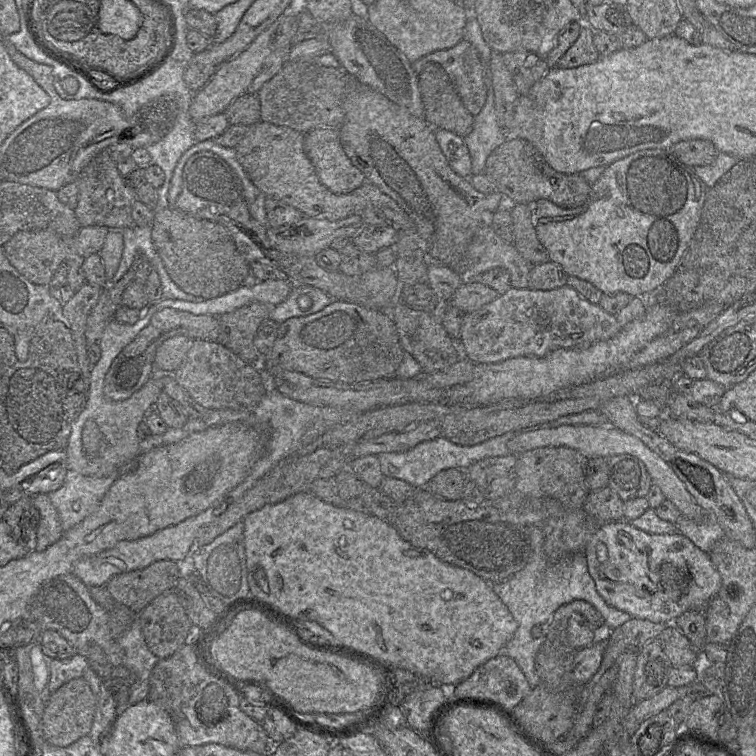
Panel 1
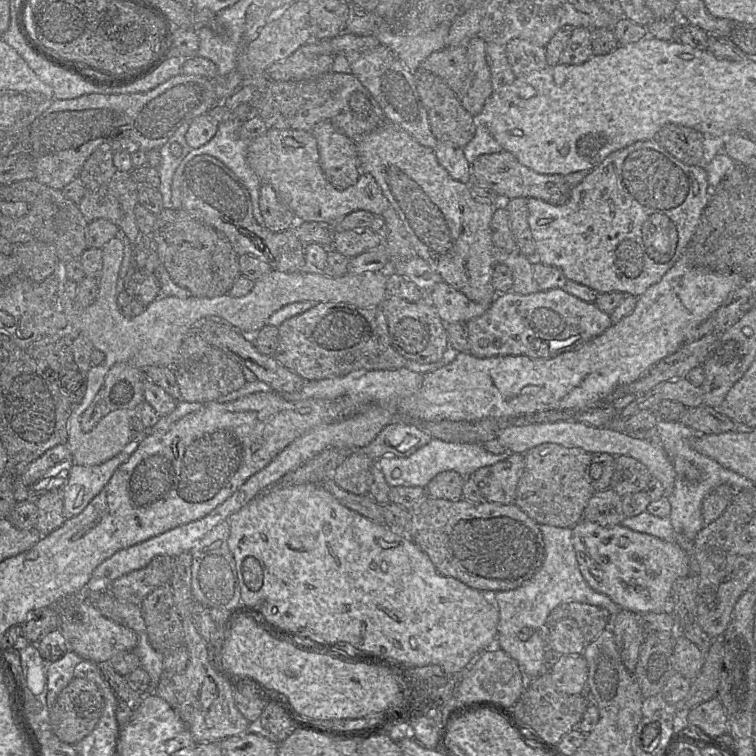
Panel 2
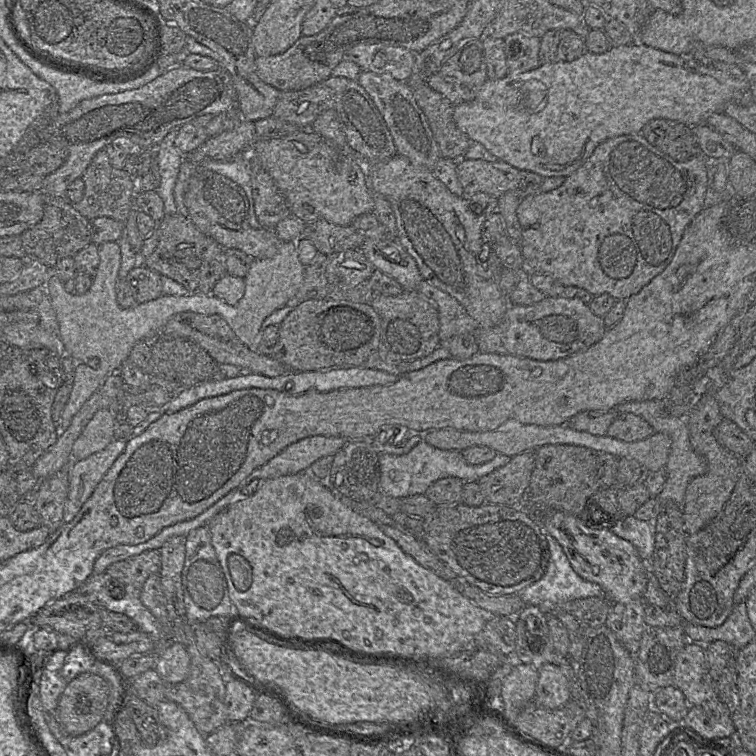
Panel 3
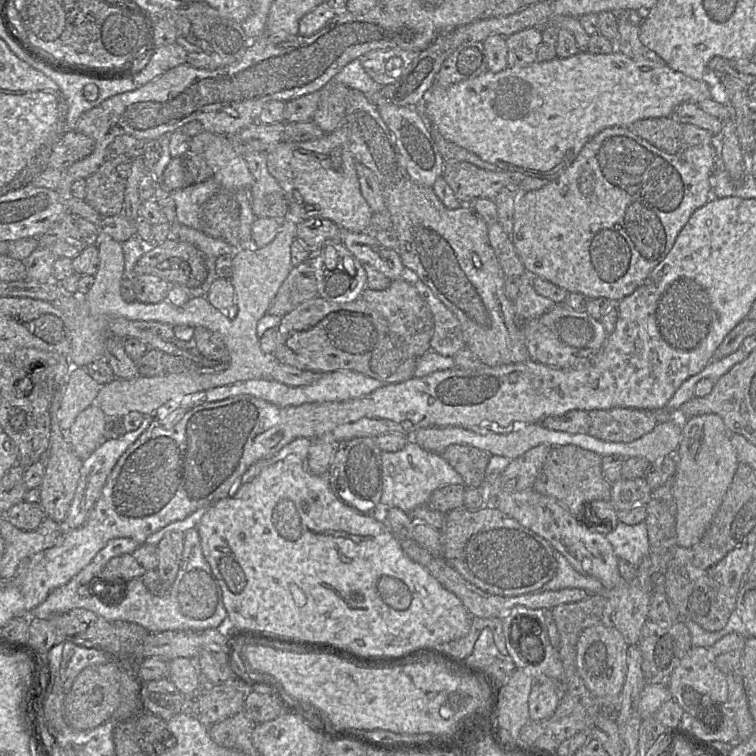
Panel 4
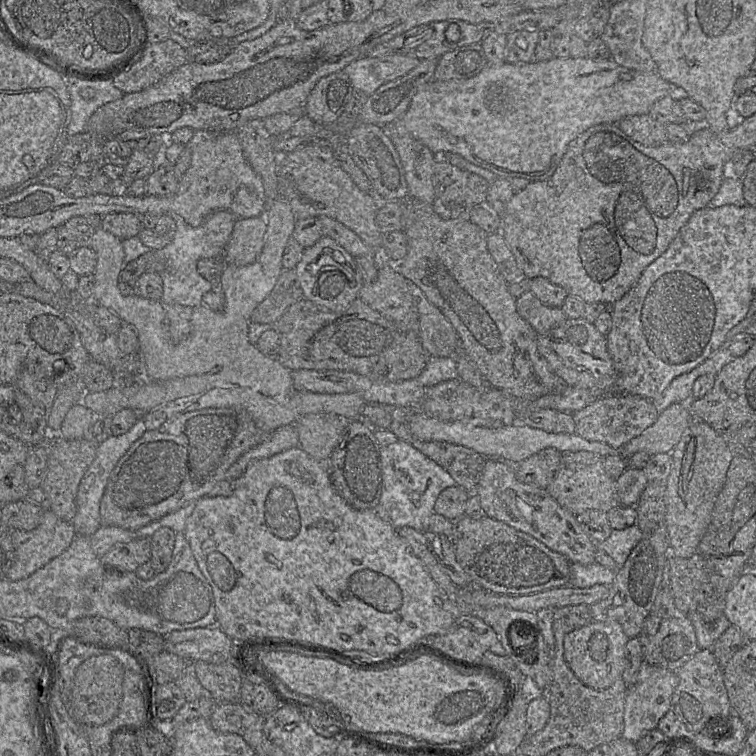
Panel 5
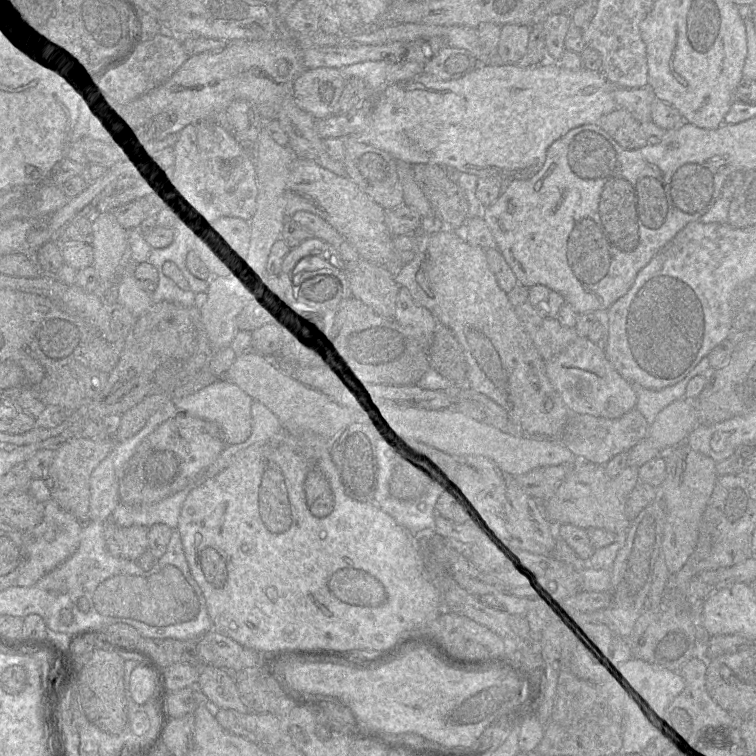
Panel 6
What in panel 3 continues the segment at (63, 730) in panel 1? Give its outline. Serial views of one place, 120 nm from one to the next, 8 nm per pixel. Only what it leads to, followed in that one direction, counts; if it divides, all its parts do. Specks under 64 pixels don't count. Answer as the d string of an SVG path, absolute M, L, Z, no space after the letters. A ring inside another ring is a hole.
M85 672L70 681L58 701L58 720L67 734L80 736L103 719L109 687L99 675Z

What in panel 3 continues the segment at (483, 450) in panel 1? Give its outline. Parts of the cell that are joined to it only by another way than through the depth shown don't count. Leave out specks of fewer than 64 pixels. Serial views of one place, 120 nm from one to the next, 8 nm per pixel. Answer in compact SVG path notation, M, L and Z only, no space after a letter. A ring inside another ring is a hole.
M422 440L407 454L394 455L381 453L379 490L393 498L404 498L413 495L425 494L428 487L435 481L445 477L456 477L463 482L478 480L504 466L511 457L497 453L495 457L483 464L469 464L458 450L442 450Z

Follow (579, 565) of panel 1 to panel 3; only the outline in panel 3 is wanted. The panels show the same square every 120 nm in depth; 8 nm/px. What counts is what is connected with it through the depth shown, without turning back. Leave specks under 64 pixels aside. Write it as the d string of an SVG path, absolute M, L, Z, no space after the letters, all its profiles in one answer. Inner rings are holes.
M546 535L550 558L544 575L535 583L520 591L518 595L526 606L539 608L543 613L552 615L553 609L564 602L591 597L603 597L602 588L581 578L572 568L561 545L550 535Z

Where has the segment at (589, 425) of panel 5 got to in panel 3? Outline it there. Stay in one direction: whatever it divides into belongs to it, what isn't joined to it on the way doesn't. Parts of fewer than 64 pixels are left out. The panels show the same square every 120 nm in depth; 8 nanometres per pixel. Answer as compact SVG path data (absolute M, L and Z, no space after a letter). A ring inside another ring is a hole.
M630 412L618 413L606 435L625 442L644 440L654 433L653 427L642 417Z

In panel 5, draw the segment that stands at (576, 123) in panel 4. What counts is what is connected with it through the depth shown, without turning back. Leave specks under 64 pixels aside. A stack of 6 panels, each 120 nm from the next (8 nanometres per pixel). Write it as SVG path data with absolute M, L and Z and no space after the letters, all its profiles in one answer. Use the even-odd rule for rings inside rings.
M552 58L548 61L517 62L503 64L488 64L477 75L461 80L436 81L431 80L418 89L411 100L407 112L398 120L388 125L403 125L408 133L426 145L436 157L450 152L459 154L467 161L490 170L497 177L525 178L530 182L549 178L560 163L569 143L589 127L601 123L617 124L622 118L632 115L647 115L652 105L659 99L671 96L673 99L686 98L683 91L675 89L670 83L662 79L657 72L643 73L618 65L613 59L596 61L586 58Z

